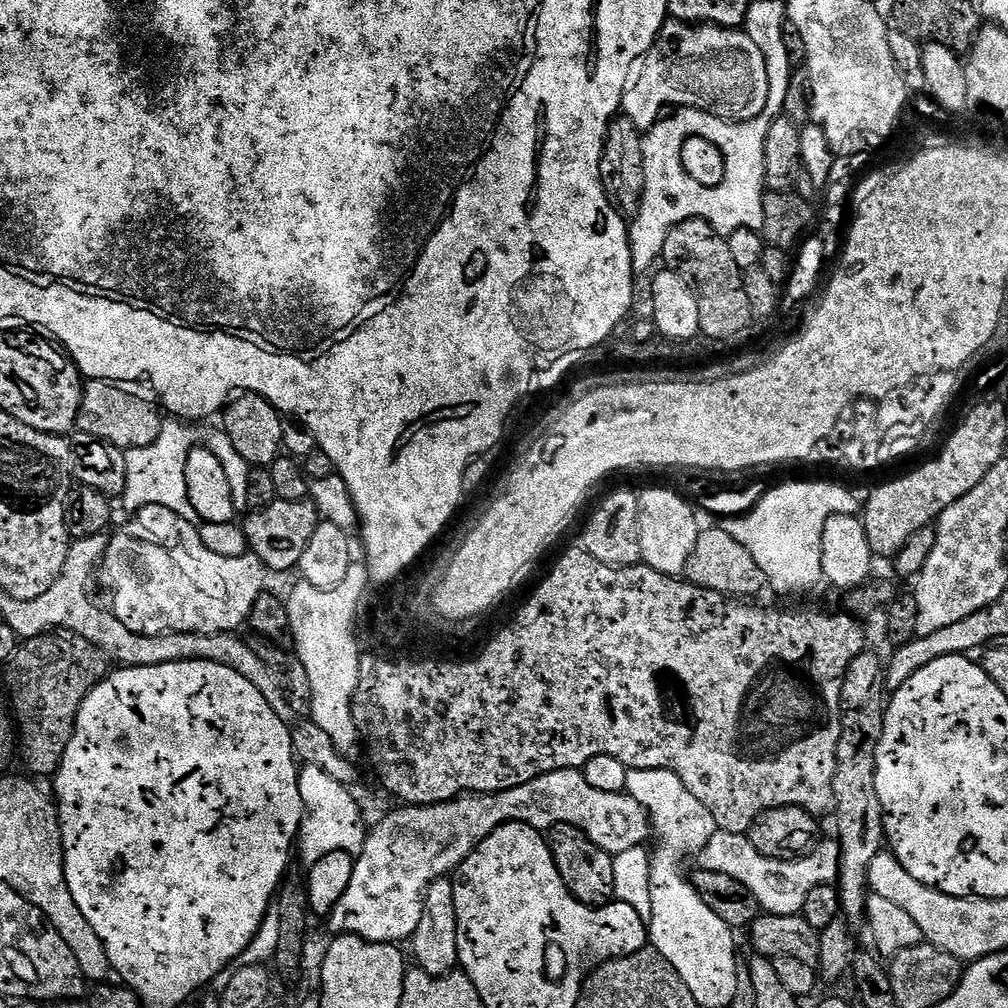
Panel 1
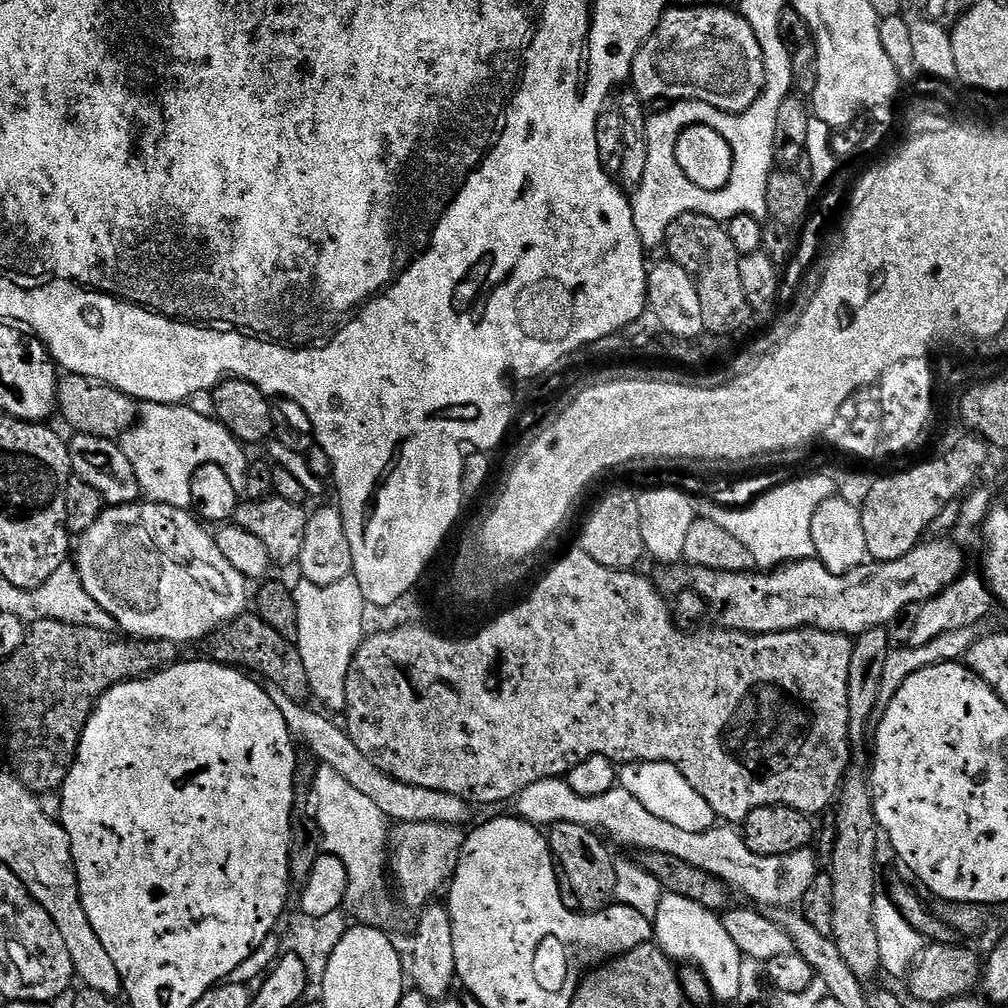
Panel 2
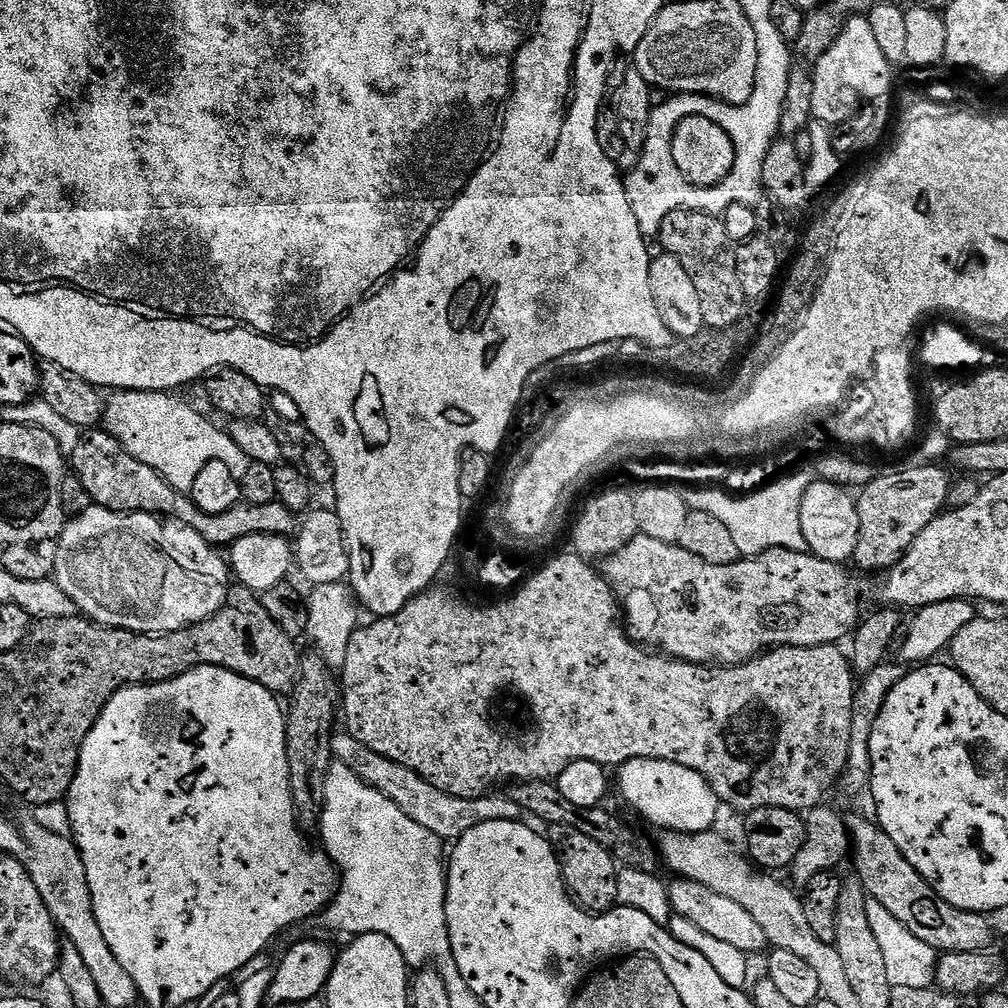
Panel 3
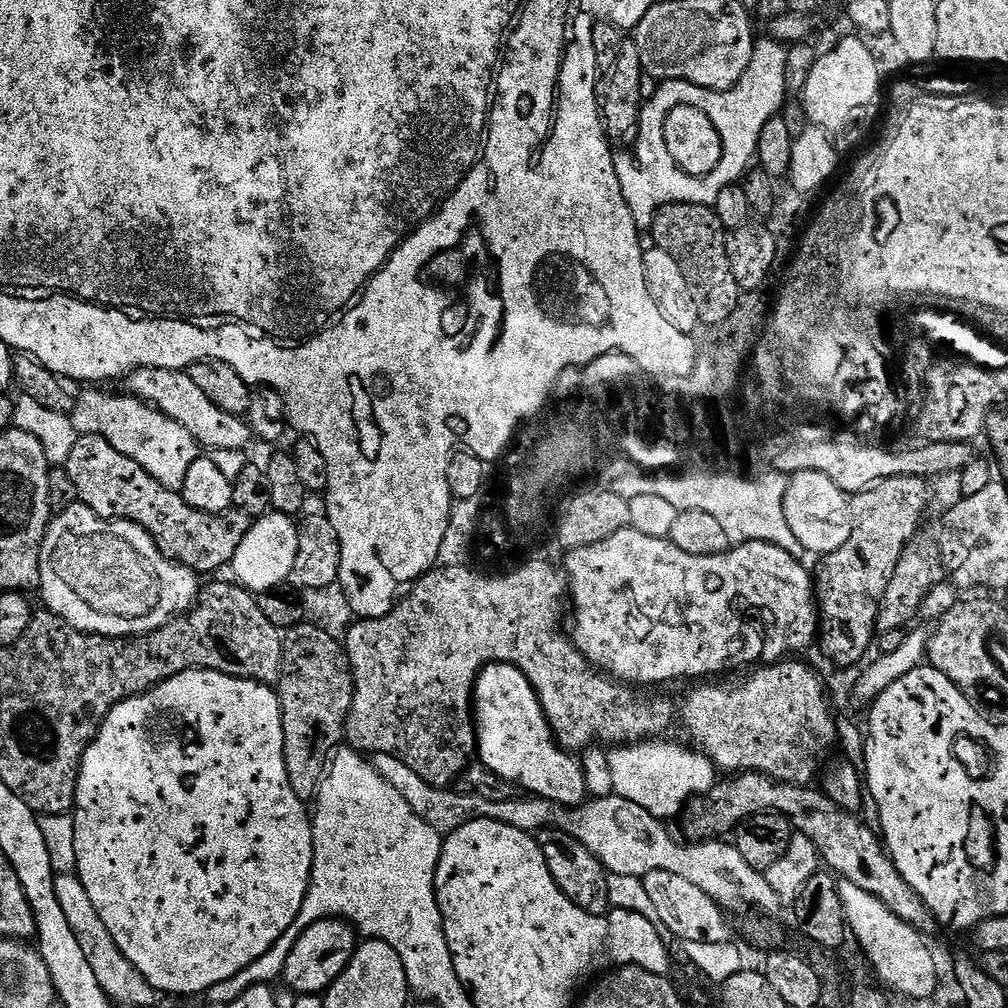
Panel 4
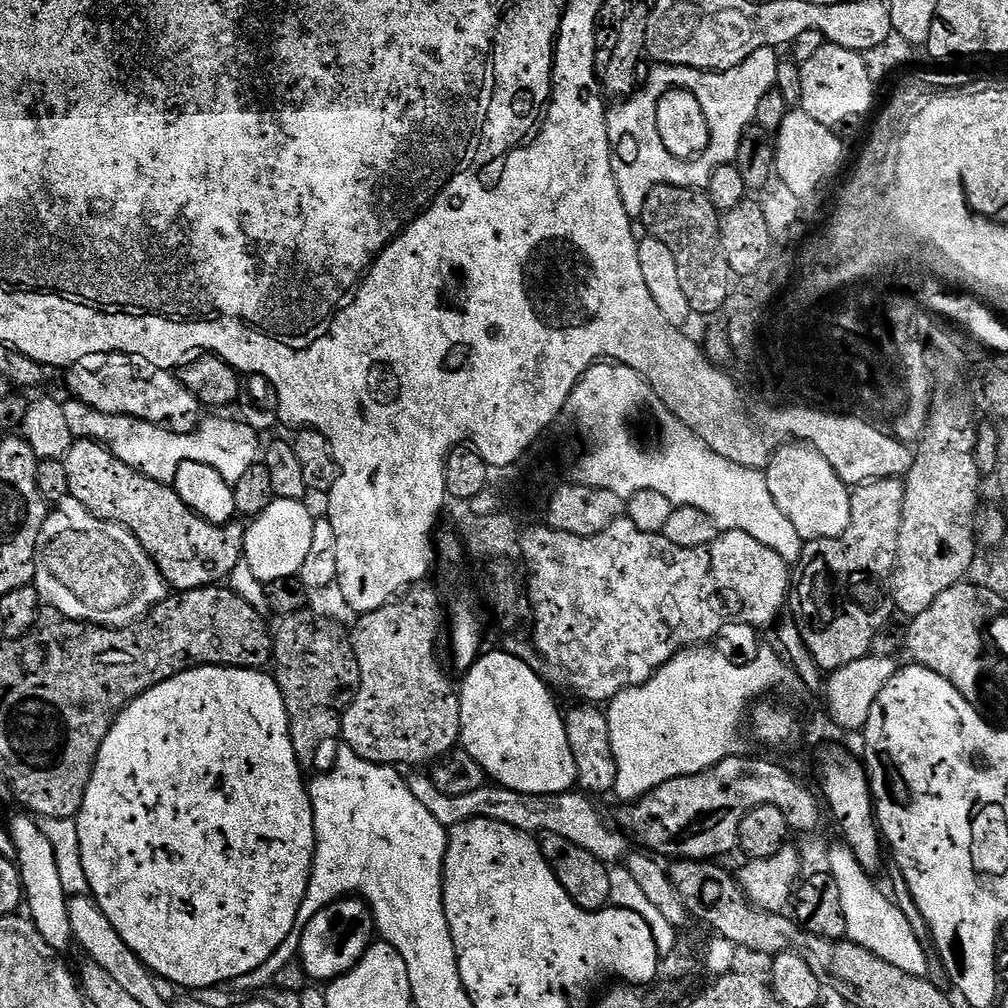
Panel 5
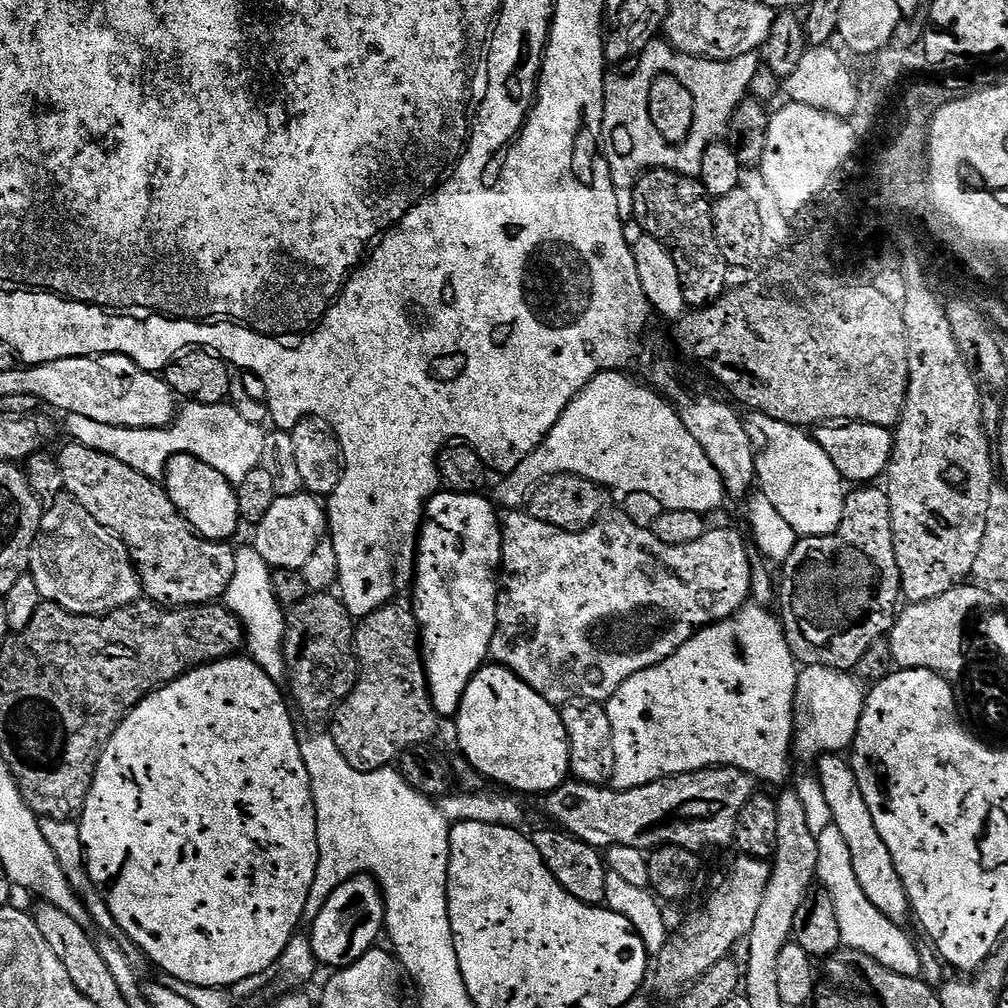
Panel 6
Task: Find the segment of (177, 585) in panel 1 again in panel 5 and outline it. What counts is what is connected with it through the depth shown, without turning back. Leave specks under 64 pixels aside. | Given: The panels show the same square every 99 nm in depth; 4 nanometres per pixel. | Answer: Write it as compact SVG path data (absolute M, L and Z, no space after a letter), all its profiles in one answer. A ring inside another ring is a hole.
M67 496L61 504L49 511L40 531L36 547L36 579L34 587L47 607L56 608L63 616L85 624L98 624L106 628L124 628L147 616L151 608L167 600L170 595L168 583L158 566L148 557L146 550L121 526L99 520L82 502Z

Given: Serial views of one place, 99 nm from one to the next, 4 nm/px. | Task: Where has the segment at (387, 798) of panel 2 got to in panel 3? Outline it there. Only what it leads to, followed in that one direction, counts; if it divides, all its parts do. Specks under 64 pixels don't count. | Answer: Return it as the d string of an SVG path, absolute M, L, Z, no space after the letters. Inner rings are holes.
M347 732L335 733L329 739L329 748L333 757L341 764L350 767L362 782L366 782L370 787L377 788L386 798L397 804L402 814L406 814L418 826L426 826L430 834L438 834L438 838L445 842L455 842L466 834L466 830L474 830L476 824L482 822L494 822L495 820L520 820L522 813L517 804L507 795L496 796L489 794L479 796L471 800L470 798L458 798L454 794L446 794L438 790L438 786L430 786L414 770L394 762L390 758L382 758L382 754L374 754L366 746L362 746L357 739Z

